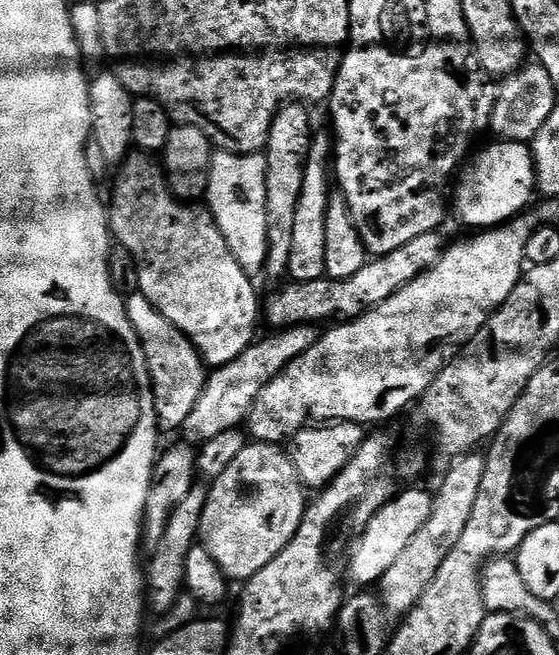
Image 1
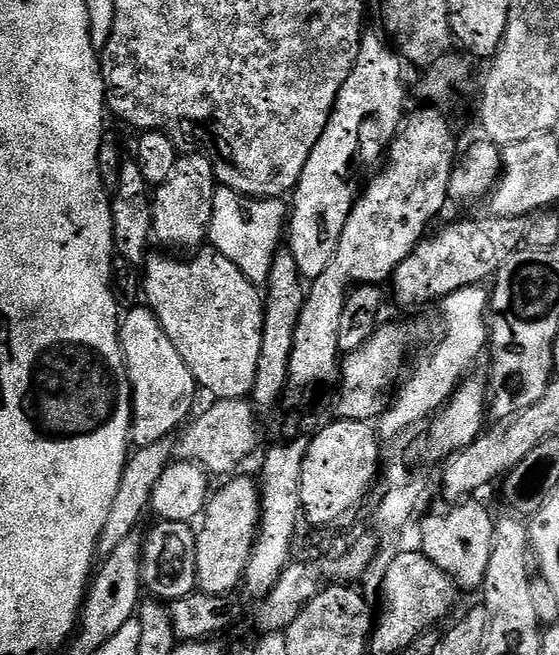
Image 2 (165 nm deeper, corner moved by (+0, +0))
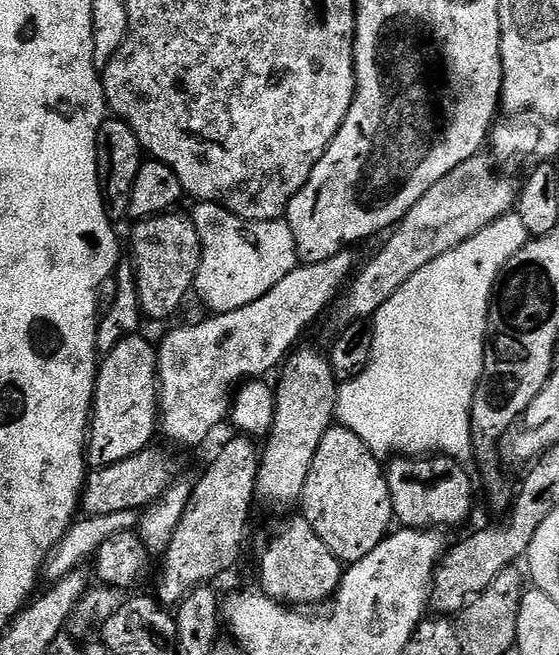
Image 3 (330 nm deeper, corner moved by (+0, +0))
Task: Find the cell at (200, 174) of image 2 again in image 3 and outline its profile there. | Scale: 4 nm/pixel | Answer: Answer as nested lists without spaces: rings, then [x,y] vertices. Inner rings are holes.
[[[173,210],[163,216],[141,220],[132,232],[130,259],[136,270],[140,305],[149,321],[170,319],[183,306],[196,282],[202,254],[198,230],[191,215],[179,216],[178,213]]]

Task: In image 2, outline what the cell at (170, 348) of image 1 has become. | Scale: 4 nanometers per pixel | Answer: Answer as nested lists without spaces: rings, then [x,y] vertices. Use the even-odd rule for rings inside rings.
[[[132,306],[127,311],[123,313],[120,322],[120,345],[124,351],[124,371],[127,372],[128,382],[132,386],[131,443],[136,448],[145,448],[154,446],[154,442],[169,439],[173,435],[171,432],[175,433],[193,415],[192,403],[196,400],[198,385],[194,374],[190,374],[190,366],[182,362],[182,354],[174,350],[174,342],[166,338],[166,330],[162,330],[152,309],[147,306]]]

